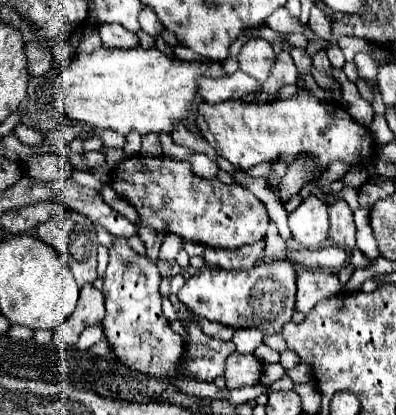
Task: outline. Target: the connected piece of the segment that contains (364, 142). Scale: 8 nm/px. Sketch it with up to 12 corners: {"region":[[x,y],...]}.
{"region":[[307,90],[267,104],[201,102],[195,124],[239,170],[309,152],[369,160],[343,106]]}

